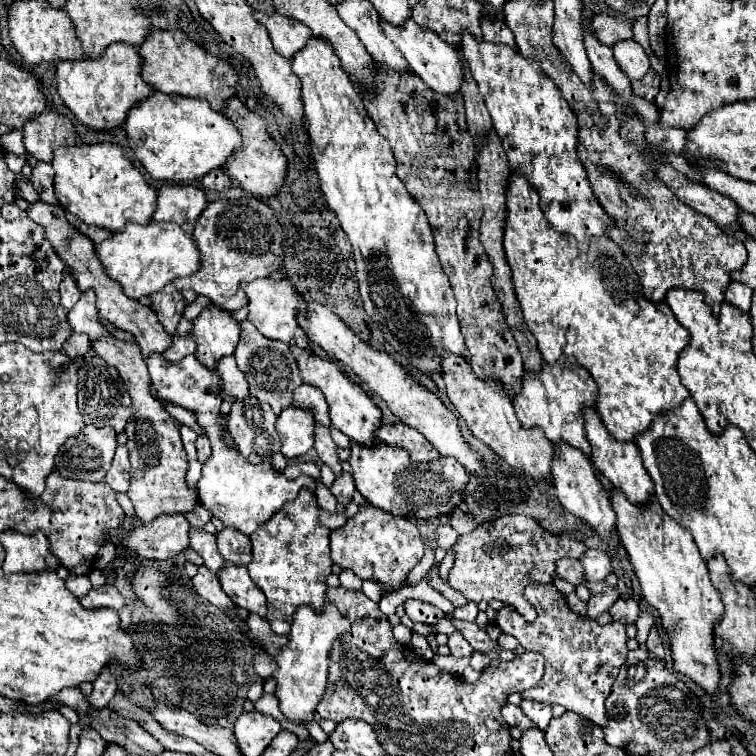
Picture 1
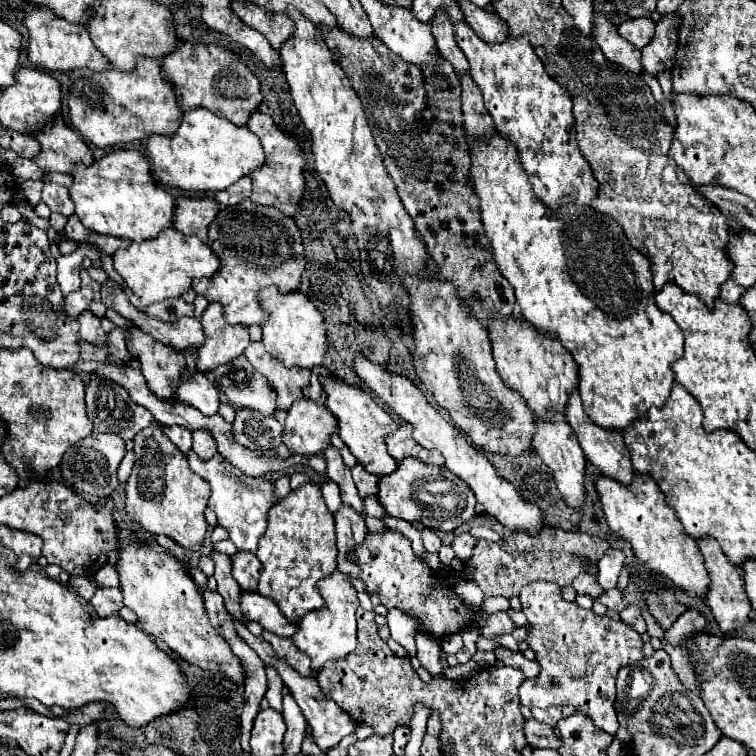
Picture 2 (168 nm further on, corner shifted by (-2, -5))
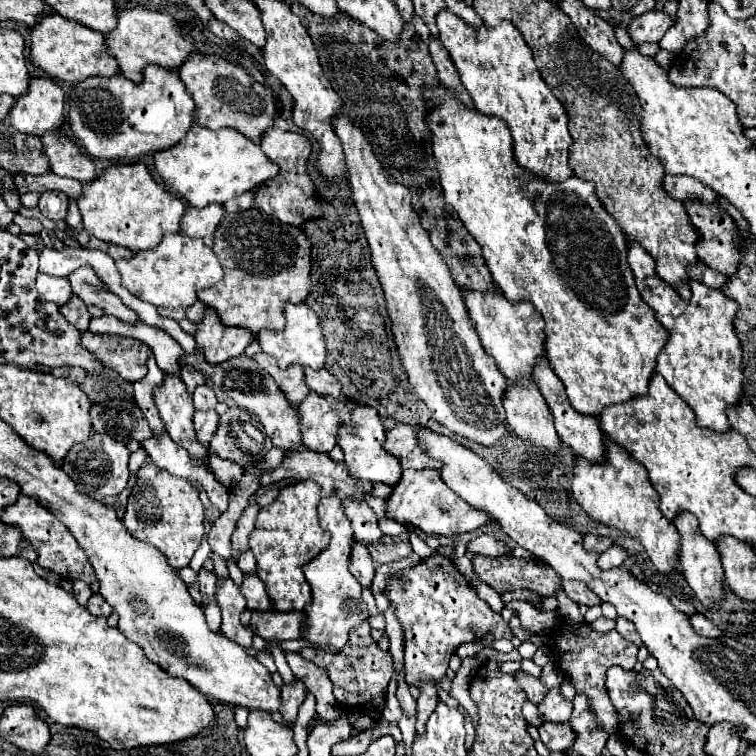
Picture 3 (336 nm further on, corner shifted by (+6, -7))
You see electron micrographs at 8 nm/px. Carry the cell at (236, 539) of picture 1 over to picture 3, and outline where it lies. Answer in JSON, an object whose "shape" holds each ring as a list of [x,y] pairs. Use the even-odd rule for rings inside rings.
{"shape":[[[244,575],[244,581],[240,585],[240,593],[244,595],[248,609],[254,609],[254,611],[272,609],[270,599],[266,599],[266,591],[264,591],[258,575]]]}

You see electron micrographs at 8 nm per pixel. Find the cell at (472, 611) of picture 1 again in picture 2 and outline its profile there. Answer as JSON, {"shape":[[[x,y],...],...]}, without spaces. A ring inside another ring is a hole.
{"shape":[[[490,597],[490,599],[484,599],[482,603],[482,609],[490,615],[494,611],[508,611],[510,609],[510,601],[506,597]]]}

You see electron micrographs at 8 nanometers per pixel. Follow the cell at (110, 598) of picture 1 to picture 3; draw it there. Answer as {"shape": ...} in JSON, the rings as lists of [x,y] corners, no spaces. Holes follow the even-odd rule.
{"shape":[[[96,593],[96,595],[90,597],[86,609],[88,609],[92,615],[104,615],[104,617],[108,617],[108,615],[112,613],[112,607],[106,603],[106,599],[104,599],[100,593]]]}

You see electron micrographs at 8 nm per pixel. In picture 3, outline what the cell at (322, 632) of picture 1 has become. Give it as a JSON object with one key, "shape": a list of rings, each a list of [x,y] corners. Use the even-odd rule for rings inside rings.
{"shape":[[[336,495],[320,499],[318,515],[320,515],[322,529],[330,533],[330,543],[316,559],[312,559],[310,565],[304,567],[306,581],[312,587],[312,603],[304,609],[306,627],[302,627],[302,639],[306,639],[314,647],[342,649],[348,641],[350,627],[356,627],[358,619],[366,617],[366,603],[362,603],[360,597],[362,585],[348,571],[350,539],[354,539],[354,535],[352,535],[350,521],[342,511],[342,501]]]}

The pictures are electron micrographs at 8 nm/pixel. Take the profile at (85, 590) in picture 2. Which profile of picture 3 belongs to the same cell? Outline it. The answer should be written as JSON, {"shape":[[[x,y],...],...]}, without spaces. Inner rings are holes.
{"shape":[[[72,581],[72,591],[74,591],[74,597],[78,599],[78,603],[80,603],[82,607],[86,607],[86,603],[88,603],[88,599],[90,599],[90,595],[92,595],[90,585],[84,583],[84,581]]]}

